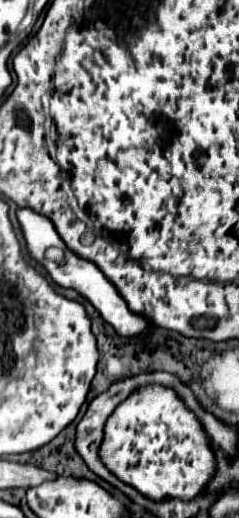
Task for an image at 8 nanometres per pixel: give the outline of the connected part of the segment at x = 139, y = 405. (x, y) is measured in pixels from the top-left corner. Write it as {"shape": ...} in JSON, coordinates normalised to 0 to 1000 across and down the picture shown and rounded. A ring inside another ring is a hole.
{"shape":[[[603,745],[469,795],[418,876],[460,911],[636,965],[686,958],[795,965],[895,919],[895,876],[862,834],[736,757],[686,745]]]}

